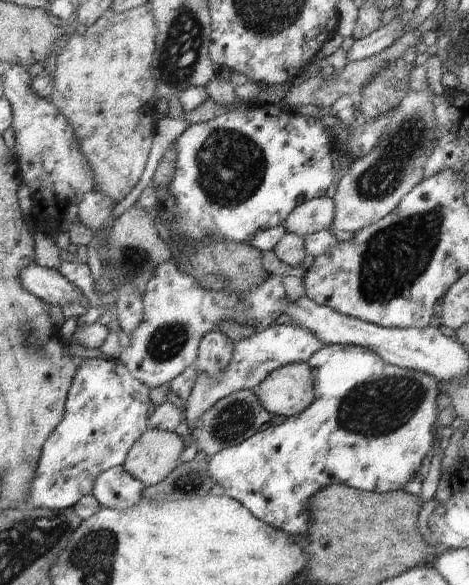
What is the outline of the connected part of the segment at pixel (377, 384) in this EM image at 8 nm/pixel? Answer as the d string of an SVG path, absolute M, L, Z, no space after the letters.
M323 345L321 350L310 356L307 364L310 366L314 384L314 402L311 403L303 412L294 417L289 417L280 425L269 426L265 431L257 431L251 438L245 439L241 444L233 445L221 450L213 455L213 458L207 463L208 471L216 484L220 484L225 488L228 497L238 500L249 512L253 513L255 518L284 530L290 535L305 535L310 529L310 498L318 493L321 489L327 488L337 483L343 483L345 486L367 491L386 493L393 491L403 491L405 484L414 478L415 473L421 461L427 454L431 452L431 444L433 438L439 436L437 396L439 396L440 386L436 378L425 374L421 371L413 371L411 369L402 369L398 366L384 361L377 353L372 350L357 345Z

